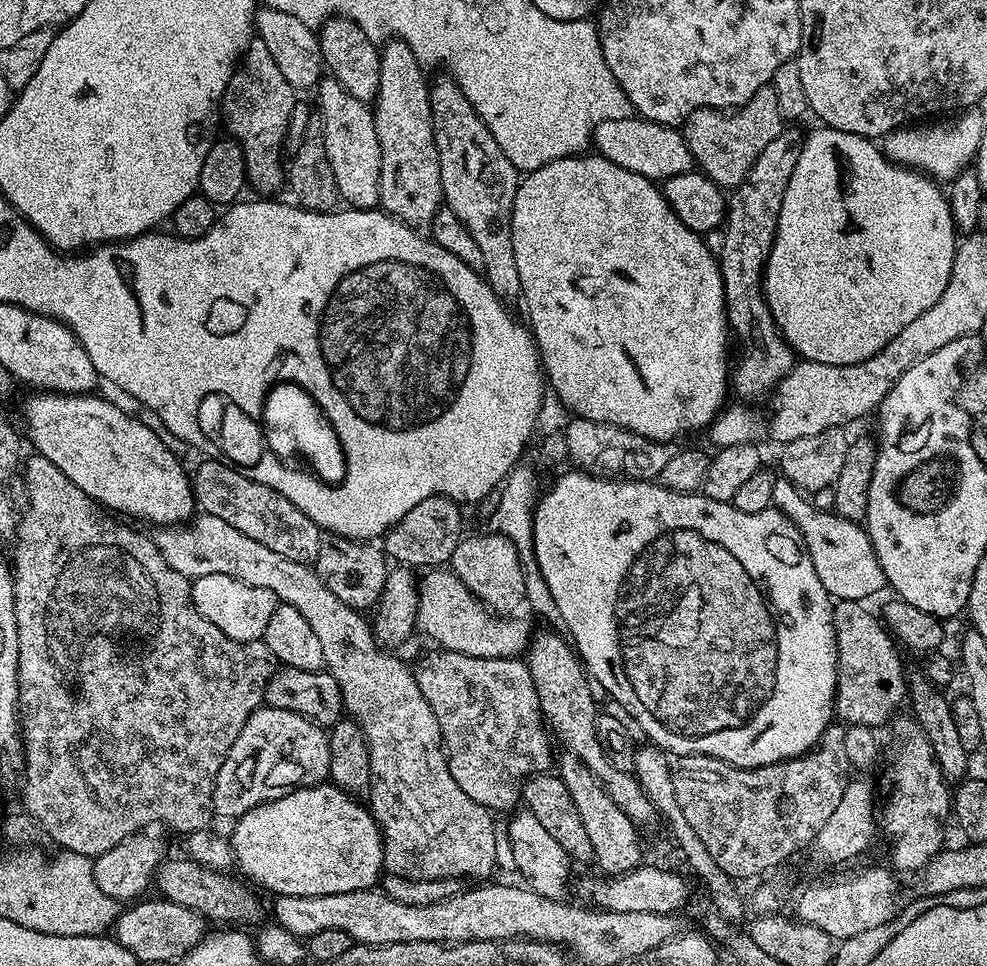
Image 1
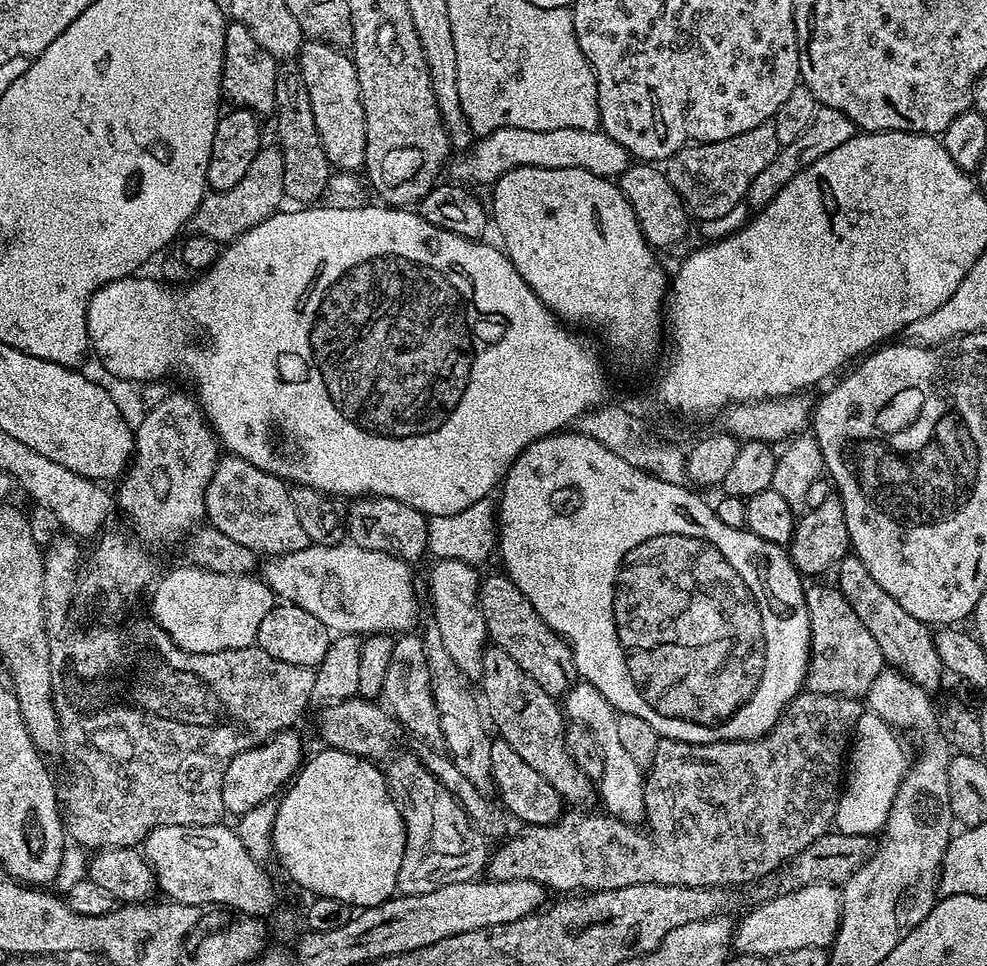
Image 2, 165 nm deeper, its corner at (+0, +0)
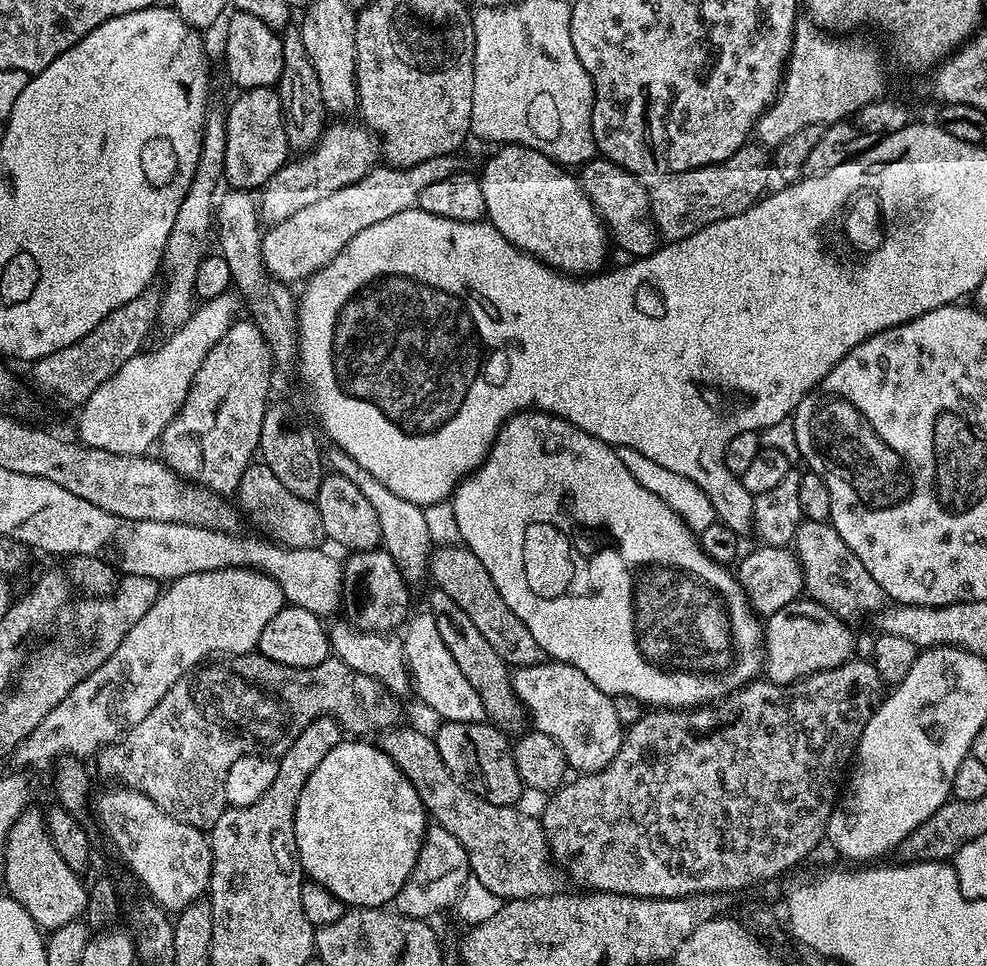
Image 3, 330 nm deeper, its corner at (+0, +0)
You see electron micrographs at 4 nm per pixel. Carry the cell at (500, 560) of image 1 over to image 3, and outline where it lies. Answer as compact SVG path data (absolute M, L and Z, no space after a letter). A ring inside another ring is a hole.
M424 610L421 616L413 615L403 625L402 639L404 641L404 663L408 666L408 674L412 677L411 691L432 712L440 715L441 721L450 722L478 722L485 723L482 699L466 680L454 662L453 655L442 642L435 626L435 618L428 610Z

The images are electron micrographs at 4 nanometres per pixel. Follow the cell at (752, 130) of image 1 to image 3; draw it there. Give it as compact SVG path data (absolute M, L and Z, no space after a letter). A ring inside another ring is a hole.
M749 142L730 158L717 164L707 164L701 168L691 168L686 172L675 172L661 177L650 188L652 220L656 223L657 233L668 242L690 238L698 230L710 226L710 222L722 222L726 218L742 214L769 191L768 179L773 179L773 176L769 153L759 143Z

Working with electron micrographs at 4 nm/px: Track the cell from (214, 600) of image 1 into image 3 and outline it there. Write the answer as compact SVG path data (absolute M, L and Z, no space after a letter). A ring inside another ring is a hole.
M222 568L220 570L206 570L198 574L186 574L182 578L171 581L157 596L156 601L134 622L134 626L122 638L122 644L94 674L82 678L66 698L34 726L34 730L10 755L10 764L16 770L29 770L35 764L44 764L47 760L71 754L77 758L95 757L106 744L115 744L124 733L129 732L182 678L185 672L191 672L201 662L215 657L217 654L229 656L247 656L259 645L262 630L266 630L266 622L278 614L280 608L285 607L286 601L278 582L266 574L257 572L255 568Z

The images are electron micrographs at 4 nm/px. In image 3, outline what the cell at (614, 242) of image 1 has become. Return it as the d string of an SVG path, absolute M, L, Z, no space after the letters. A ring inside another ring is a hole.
M506 144L495 149L496 152L484 164L484 172L479 173L480 185L482 186L482 195L486 197L486 210L488 211L486 220L487 223L493 224L504 237L506 237L515 248L519 248L521 252L527 252L536 260L541 260L543 264L548 264L556 271L565 274L596 274L605 267L604 259L608 256L608 248L610 249L610 237L608 230L604 226L604 221L600 218L600 211L592 204L592 199L584 192L584 187L581 186L579 179L575 175L572 176L571 171L565 170L555 160L546 158L538 150L530 150L521 144Z

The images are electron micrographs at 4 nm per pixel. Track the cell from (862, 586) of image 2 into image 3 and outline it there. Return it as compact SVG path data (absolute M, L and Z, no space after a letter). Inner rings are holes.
M804 520L796 532L794 551L802 566L804 592L841 620L853 622L867 612L875 614L885 607L886 597L882 586L874 582L870 570L866 570L858 554L854 554L854 550L842 542L842 534L838 534L831 523Z

